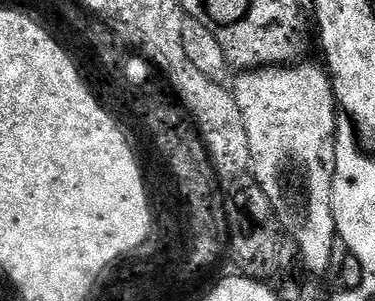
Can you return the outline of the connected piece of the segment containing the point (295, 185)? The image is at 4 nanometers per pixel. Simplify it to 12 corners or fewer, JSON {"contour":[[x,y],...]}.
{"contour":[[325,66],[246,69],[232,90],[252,178],[326,271],[340,108]]}

